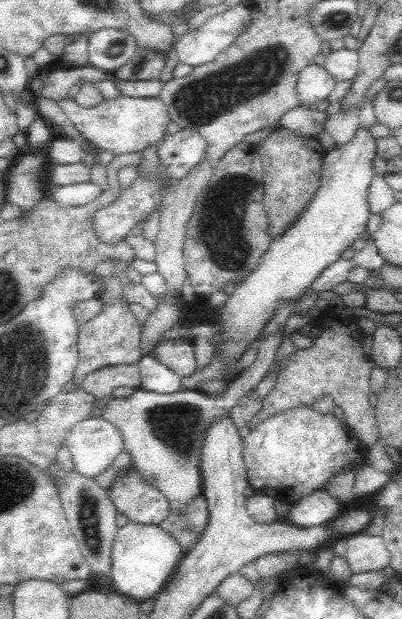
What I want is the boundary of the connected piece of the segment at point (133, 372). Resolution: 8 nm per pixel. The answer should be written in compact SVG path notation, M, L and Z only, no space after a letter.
M135 362L94 370L82 379L81 387L97 398L109 399L117 387L139 388L140 385L140 365L139 362Z

